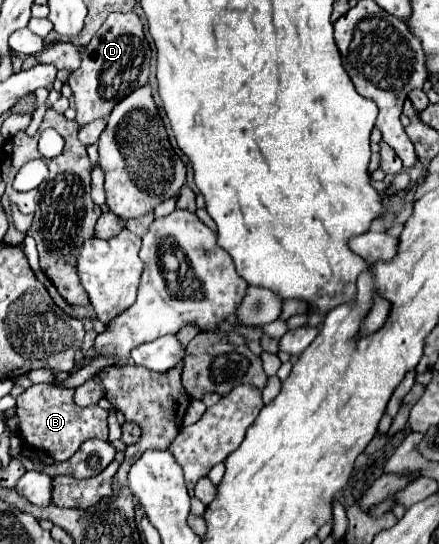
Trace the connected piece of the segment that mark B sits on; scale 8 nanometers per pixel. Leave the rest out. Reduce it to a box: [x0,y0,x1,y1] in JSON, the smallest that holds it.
[17,385,109,461]

